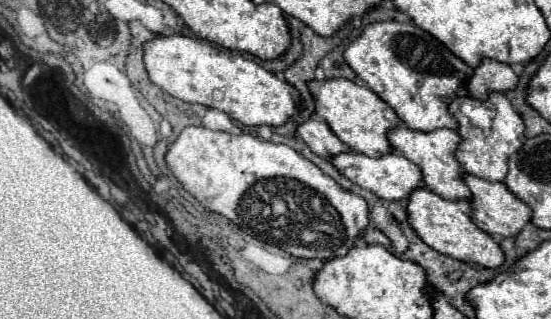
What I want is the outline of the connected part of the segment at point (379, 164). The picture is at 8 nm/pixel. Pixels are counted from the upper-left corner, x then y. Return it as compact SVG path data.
M345 151L339 155L331 155L329 161L341 175L345 175L355 185L375 193L379 199L401 201L401 199L407 199L411 195L411 191L421 185L419 167L413 161L409 161L407 157L403 157L401 153L385 153L381 157L367 157L363 153Z

